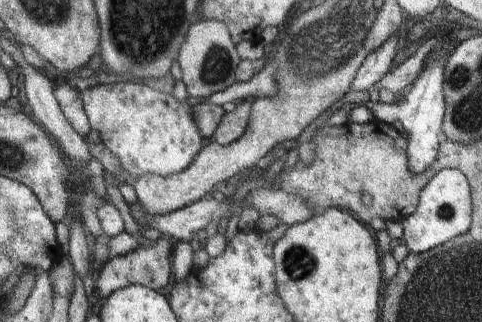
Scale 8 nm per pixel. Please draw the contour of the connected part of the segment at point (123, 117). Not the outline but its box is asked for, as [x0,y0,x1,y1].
[83,81,208,181]

